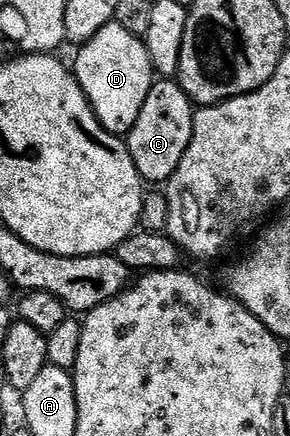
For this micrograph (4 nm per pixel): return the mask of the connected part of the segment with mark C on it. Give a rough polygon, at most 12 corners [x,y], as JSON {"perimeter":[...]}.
{"perimeter":[[175,78],[153,82],[126,136],[145,184],[167,184],[194,129]]}

